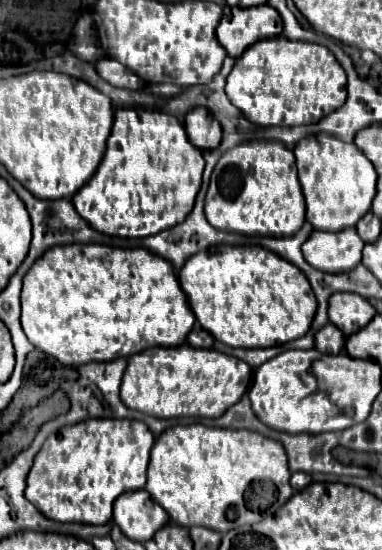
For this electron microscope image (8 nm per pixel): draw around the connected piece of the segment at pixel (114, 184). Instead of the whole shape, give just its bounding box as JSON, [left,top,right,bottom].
[73,106,205,238]

